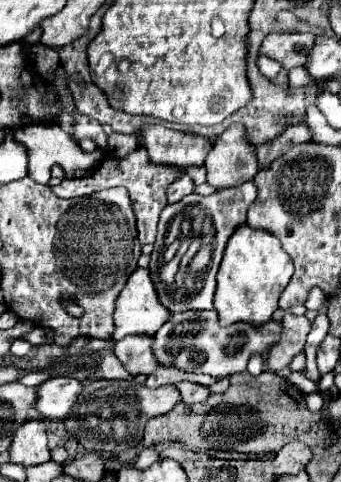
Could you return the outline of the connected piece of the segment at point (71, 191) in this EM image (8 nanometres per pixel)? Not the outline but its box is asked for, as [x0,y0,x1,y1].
[52,151,180,245]

